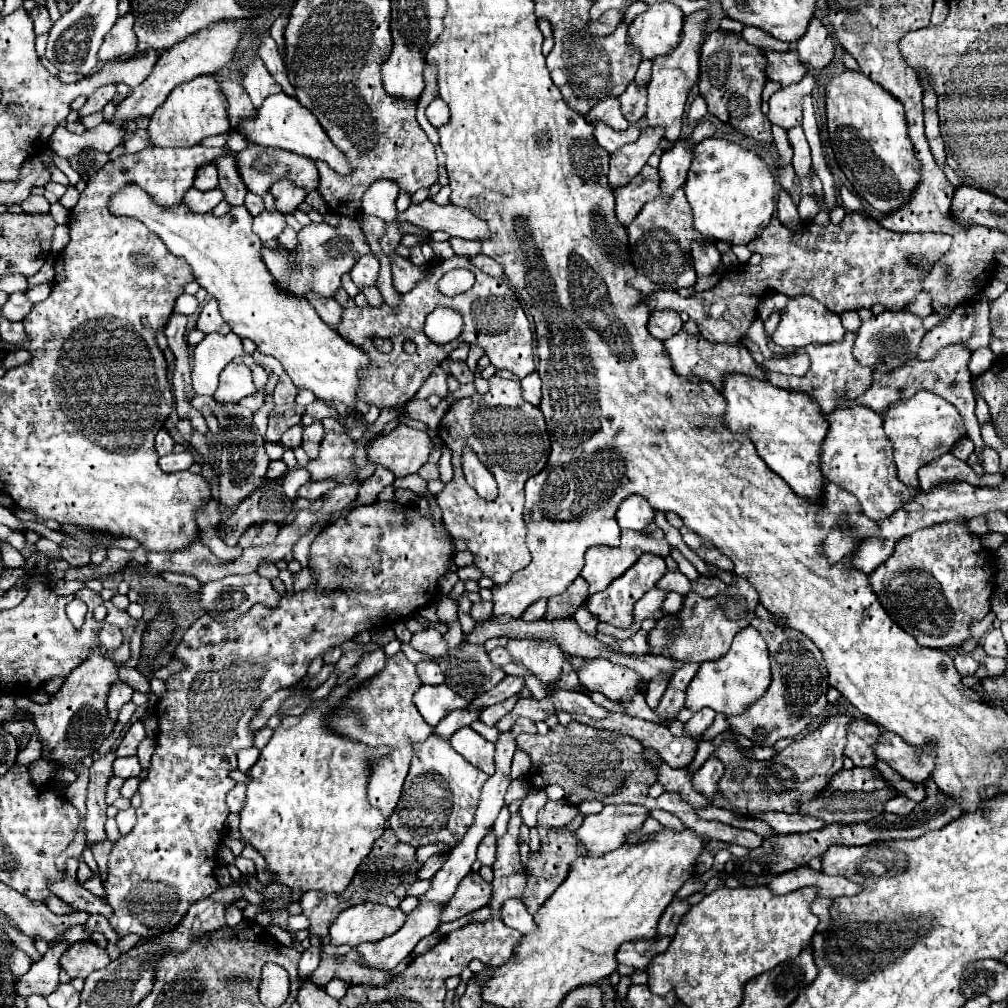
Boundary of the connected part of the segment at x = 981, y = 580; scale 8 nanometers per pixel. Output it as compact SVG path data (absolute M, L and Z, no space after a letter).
M945 521L903 537L897 543L895 553L869 575L869 583L889 617L907 633L911 633L917 643L949 651L967 643L971 639L969 625L973 621L981 621L989 613L989 599L995 591L995 573L997 557L993 551L981 545L979 535L971 533L965 521Z

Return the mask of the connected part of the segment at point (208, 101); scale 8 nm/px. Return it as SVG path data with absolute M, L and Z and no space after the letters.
M201 75L189 83L175 87L167 101L153 113L149 123L151 141L157 147L193 147L209 135L221 135L231 129L227 115L227 99L219 87L217 75Z

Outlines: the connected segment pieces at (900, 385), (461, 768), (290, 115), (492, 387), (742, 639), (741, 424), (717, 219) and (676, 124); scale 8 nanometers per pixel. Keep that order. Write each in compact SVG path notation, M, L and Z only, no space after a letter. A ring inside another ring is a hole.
M955 343L949 347L943 347L933 359L929 361L919 361L913 359L909 363L905 363L903 367L897 367L889 373L885 371L875 371L873 373L873 385L867 389L867 393L863 393L859 397L859 403L871 407L873 411L881 413L889 403L895 403L899 399L907 399L911 395L915 395L921 389L927 389L939 397L945 397L949 403L953 403L959 413L963 415L965 421L965 429L967 429L967 437L975 443L975 453L979 453L983 449L983 439L981 439L981 429L975 417L975 395L971 389L971 373L967 369L971 351L965 347L965 343Z
M431 735L425 741L411 745L415 747L415 755L411 759L401 799L389 819L389 827L403 843L425 845L443 841L453 847L455 843L459 843L459 839L463 839L467 827L473 823L475 807L479 803L479 791L487 781L487 775L467 763L445 737ZM431 809L433 813L429 819Z
M277 93L277 95L267 97L263 107L257 109L257 117L255 119L243 119L241 129L247 137L247 141L251 141L251 143L257 143L263 147L279 147L279 149L293 151L297 155L303 155L303 157L309 157L315 161L325 161L339 175L351 173L351 167L347 165L343 151L339 151L331 143L331 139L327 137L327 133L319 125L317 117L309 109L305 109L295 97L289 97L285 93Z
M493 375L489 379L489 391L485 395L475 393L473 397L461 399L451 403L449 411L443 415L439 427L437 427L439 439L451 449L453 453L453 469L455 475L453 479L445 485L445 489L441 493L437 493L437 503L443 511L443 523L447 525L449 533L453 539L463 539L467 541L467 549L473 553L475 565L479 567L479 571L485 577L491 577L495 583L507 583L507 579L521 571L523 567L529 565L531 561L531 553L525 545L525 535L527 535L527 525L523 521L523 485L529 477L537 475L545 465L547 465L547 455L551 451L549 447L549 435L545 431L545 419L543 413L539 411L539 407L531 407L531 403L523 401L521 391L519 391L519 383L517 381L509 381L509 379L501 379L497 375ZM463 445L469 445L481 459L481 463L493 473L497 487L499 487L499 495L495 501L485 501L481 499L473 487L467 485L463 471L461 471L461 451Z
M745 627L743 631L739 631L739 635L735 635L727 655L723 655L717 661L707 661L701 665L701 669L687 687L685 707L693 713L701 711L703 707L711 707L713 711L723 713L725 717L739 715L767 691L769 683L771 683L771 671L769 671L767 643L757 629Z
M727 375L723 381L723 397L727 401L725 423L733 433L747 433L755 443L761 459L783 477L789 487L803 499L821 503L825 477L819 467L821 443L829 431L825 415L815 399L805 393L785 391L747 375Z
M703 139L693 149L693 161L685 183L685 195L695 215L695 229L713 241L747 245L767 227L775 209L775 177L769 165L725 139Z
M695 11L685 17L683 25L683 41L681 45L667 57L655 59L653 61L653 79L647 87L647 125L657 125L665 127L665 139L667 141L677 141L681 133L681 119L685 111L687 97L691 89L699 81L699 53L701 53L701 43L705 41L705 27L707 27L709 11Z

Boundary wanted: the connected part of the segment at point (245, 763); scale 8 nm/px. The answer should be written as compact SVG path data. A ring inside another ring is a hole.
M249 747L249 749L243 749L239 751L237 755L237 761L239 761L239 771L247 773L259 759L259 749L257 747Z

